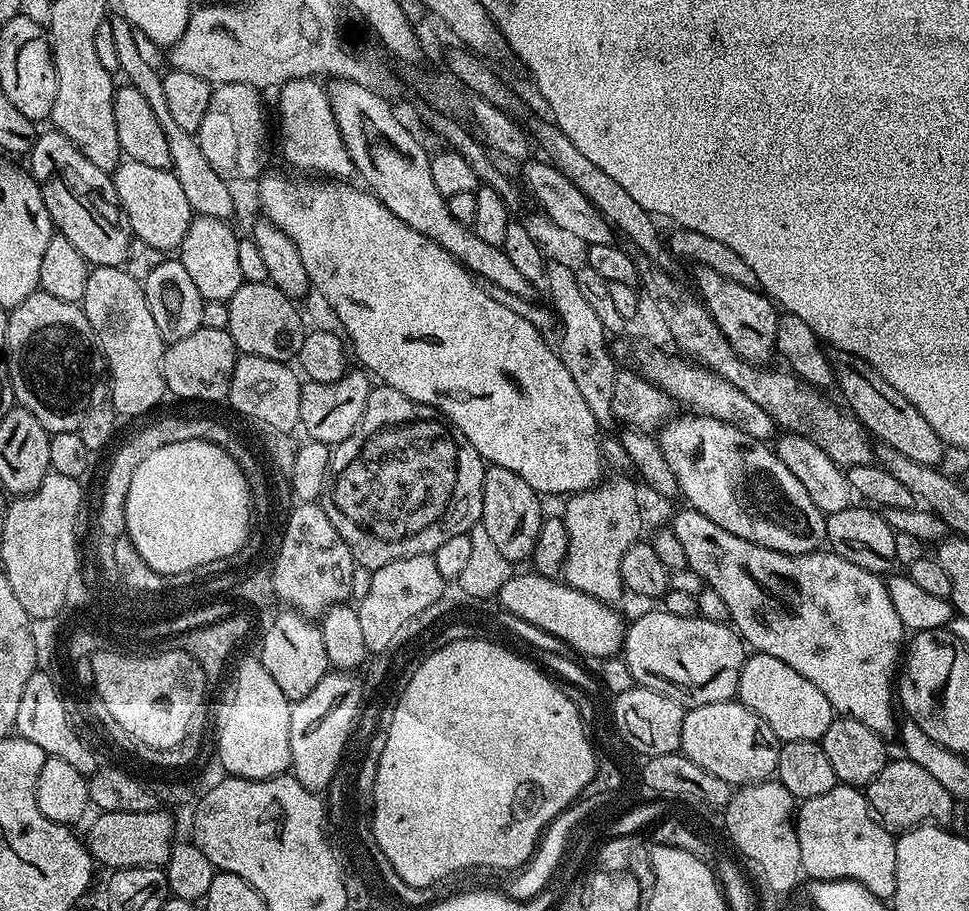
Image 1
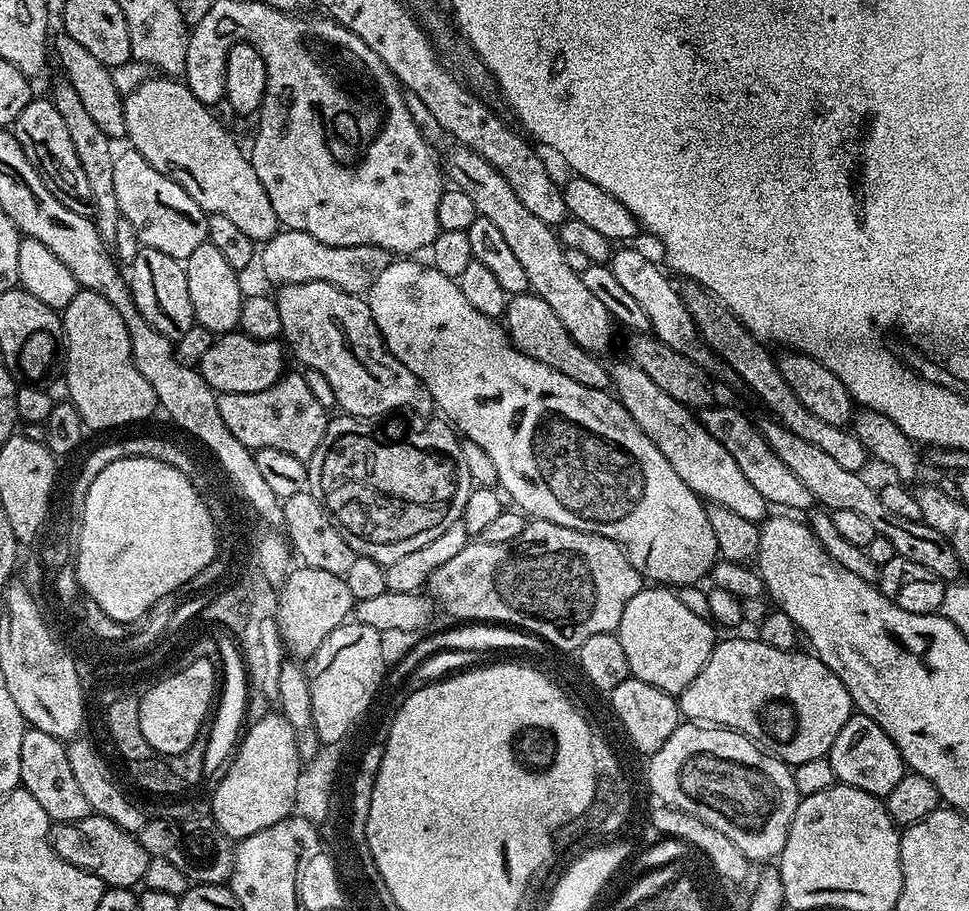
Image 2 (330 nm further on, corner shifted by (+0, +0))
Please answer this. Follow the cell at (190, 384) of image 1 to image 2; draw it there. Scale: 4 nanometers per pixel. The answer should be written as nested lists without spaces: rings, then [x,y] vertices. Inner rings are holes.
[[[237,330],[217,335],[213,339],[210,350],[206,350],[206,354],[200,359],[198,370],[218,394],[254,394],[258,390],[274,386],[285,375],[284,352],[286,356],[285,345],[280,340],[250,338]]]

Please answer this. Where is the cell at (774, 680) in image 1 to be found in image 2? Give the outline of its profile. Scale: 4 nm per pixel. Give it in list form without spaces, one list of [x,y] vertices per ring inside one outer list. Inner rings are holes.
[[[758,638],[721,639],[706,666],[698,670],[698,678],[678,694],[681,717],[688,722],[741,732],[789,766],[810,762],[810,758],[827,757],[834,738],[838,738],[838,730],[854,714],[854,705],[840,679],[817,656],[800,651],[774,650],[774,646],[766,646]]]

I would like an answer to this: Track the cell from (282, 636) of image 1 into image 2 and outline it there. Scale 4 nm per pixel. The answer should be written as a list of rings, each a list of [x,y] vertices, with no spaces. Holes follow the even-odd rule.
[[[296,566],[284,577],[276,597],[276,624],[280,627],[280,639],[287,651],[296,656],[311,658],[318,646],[334,634],[339,624],[353,615],[354,599],[345,577],[330,574],[327,570],[314,570]]]

